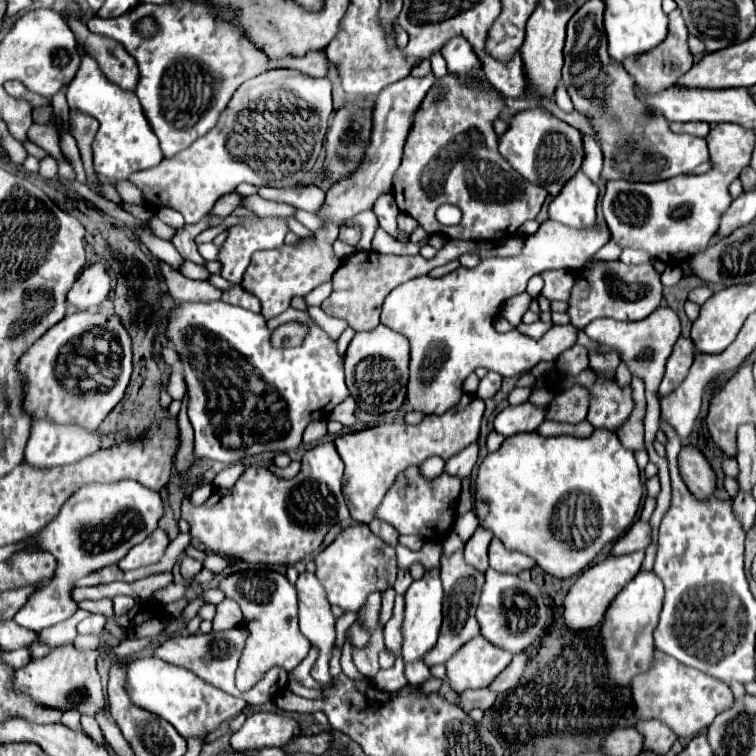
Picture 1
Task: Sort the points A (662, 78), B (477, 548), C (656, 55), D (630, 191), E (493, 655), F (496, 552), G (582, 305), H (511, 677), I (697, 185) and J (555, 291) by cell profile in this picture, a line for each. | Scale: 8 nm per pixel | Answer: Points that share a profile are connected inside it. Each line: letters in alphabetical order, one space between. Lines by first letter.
A C
B
D I
E
F
G
H
J

